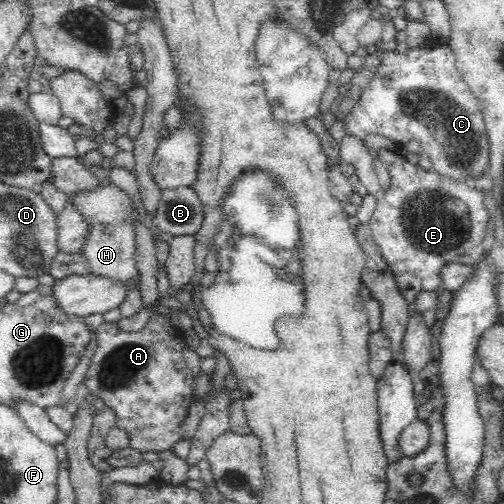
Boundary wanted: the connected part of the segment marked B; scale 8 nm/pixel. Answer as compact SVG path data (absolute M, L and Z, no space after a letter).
M192 188L162 189L162 200L153 222L173 236L194 234L204 218L202 205Z

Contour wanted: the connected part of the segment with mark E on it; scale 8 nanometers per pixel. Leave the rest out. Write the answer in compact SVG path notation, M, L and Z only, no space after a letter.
M380 149L376 155L388 169L391 186L386 192L375 195L377 206L368 223L373 240L394 273L398 290L410 303L422 290L441 290L440 268L446 262L457 260L460 254L478 258L483 251L482 238L486 234L488 212L484 207L483 194L472 184L449 178L434 170L425 171L418 164L411 164L400 152Z

